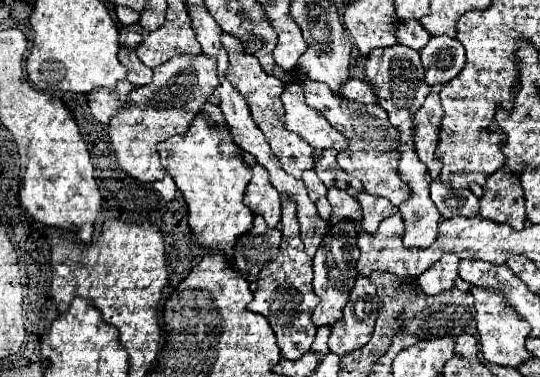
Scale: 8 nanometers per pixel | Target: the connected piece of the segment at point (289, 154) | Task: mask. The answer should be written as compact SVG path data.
M221 32L221 44L229 54L229 70L227 70L227 80L241 92L241 96L247 100L249 108L251 108L251 116L255 120L255 124L259 126L259 130L265 134L273 154L279 158L281 168L291 174L291 176L301 176L303 170L313 168L313 148L303 142L303 138L299 138L295 132L289 132L283 128L283 104L281 104L281 92L283 92L283 82L275 76L267 76L259 64L259 60L253 54L247 54L243 50L243 44L227 34Z

